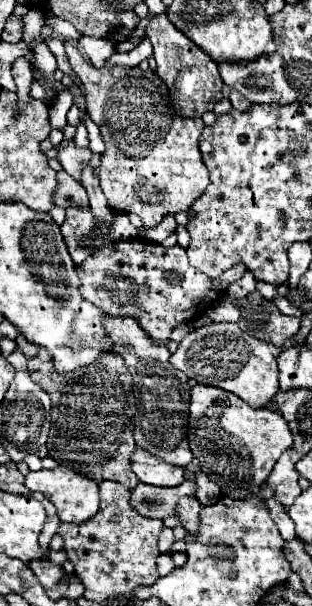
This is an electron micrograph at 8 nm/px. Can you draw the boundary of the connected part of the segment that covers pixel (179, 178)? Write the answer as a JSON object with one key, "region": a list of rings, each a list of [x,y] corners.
{"region":[[[66,41],[66,53],[74,73],[80,77],[86,95],[86,111],[90,119],[100,127],[100,135],[106,143],[100,165],[100,187],[108,199],[108,205],[116,213],[136,213],[144,227],[156,227],[162,217],[170,213],[188,213],[192,203],[204,193],[208,185],[208,169],[202,163],[198,139],[202,135],[202,119],[182,119],[170,101],[166,83],[156,71],[142,71],[140,67],[100,67],[96,69],[84,61],[80,49]]]}

